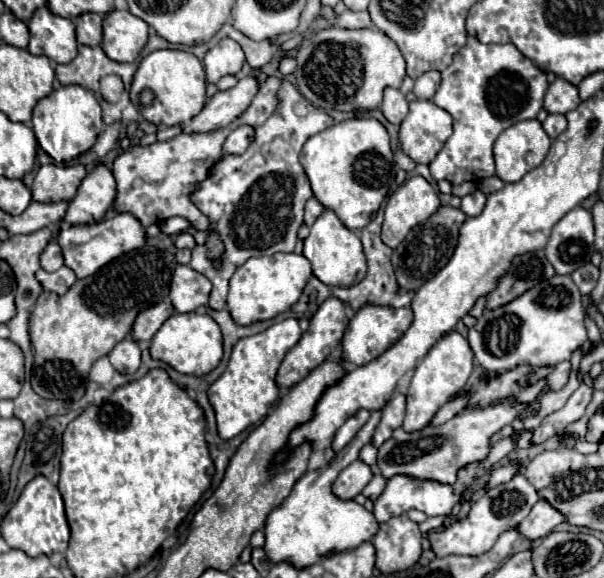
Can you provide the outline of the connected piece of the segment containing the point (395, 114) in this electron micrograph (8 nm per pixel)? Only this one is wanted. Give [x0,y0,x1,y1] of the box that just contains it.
[381,88,409,126]

